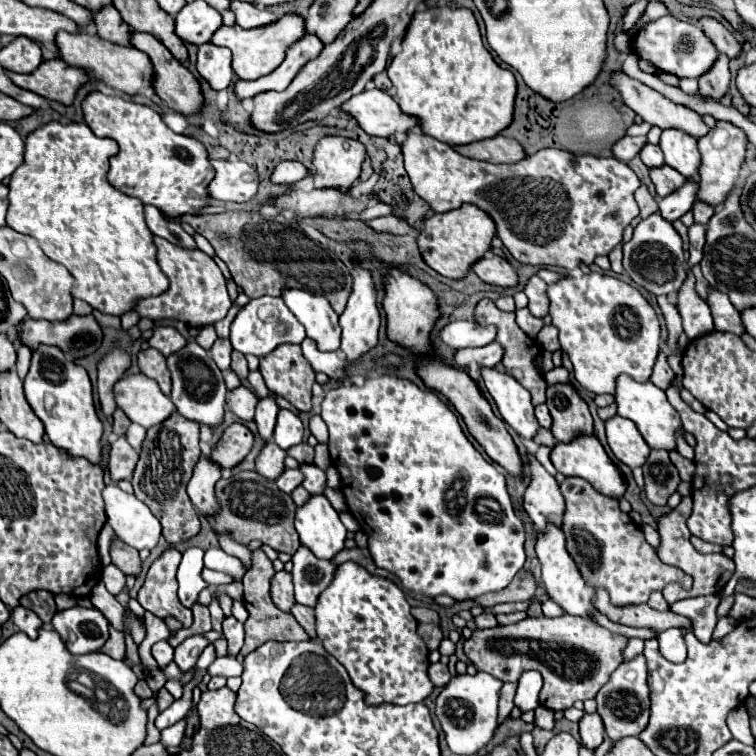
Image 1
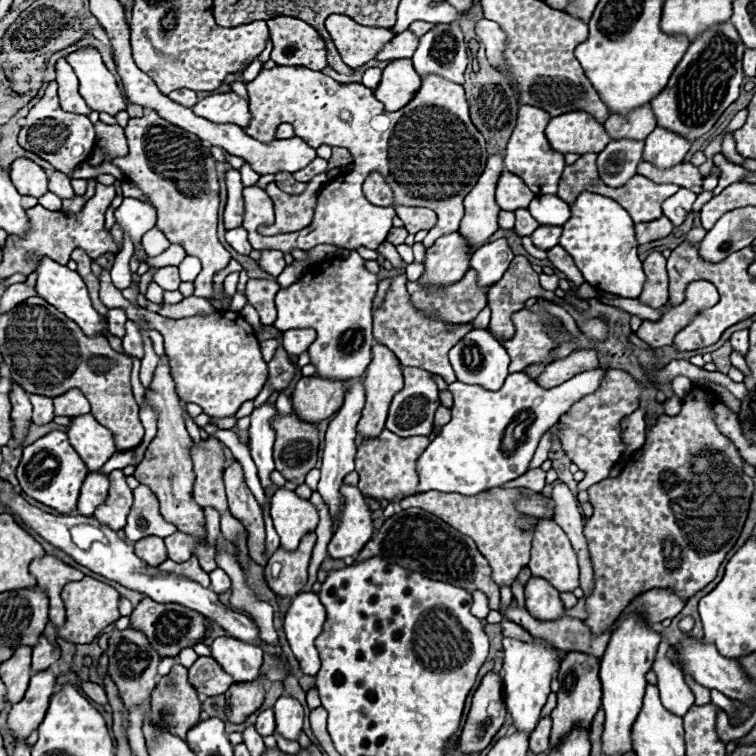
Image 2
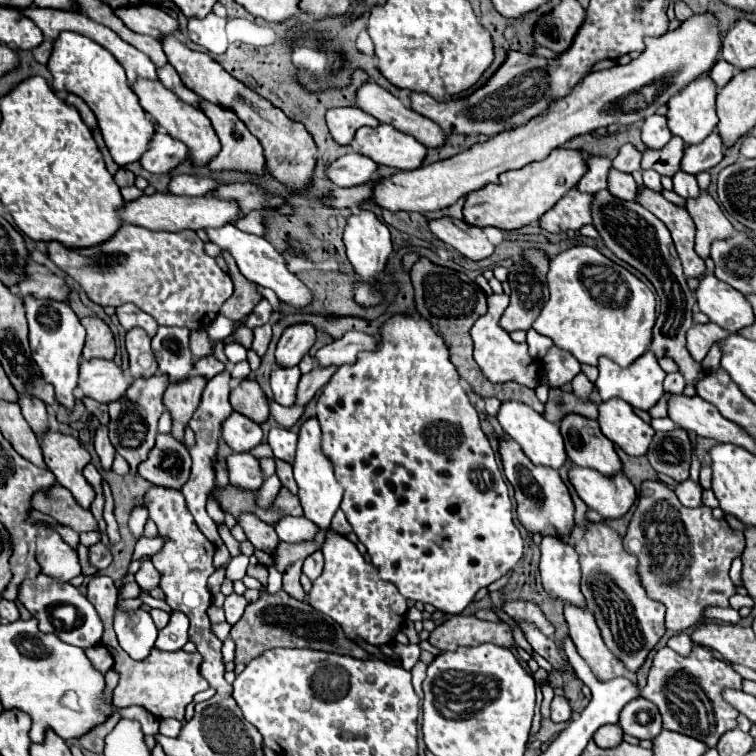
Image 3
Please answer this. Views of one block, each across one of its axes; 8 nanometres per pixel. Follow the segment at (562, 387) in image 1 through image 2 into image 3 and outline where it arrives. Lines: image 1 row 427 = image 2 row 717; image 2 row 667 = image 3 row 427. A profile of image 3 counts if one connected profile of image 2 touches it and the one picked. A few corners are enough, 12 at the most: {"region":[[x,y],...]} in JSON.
{"region":[[596,420],[560,422],[566,454],[602,476],[622,472],[614,444]]}

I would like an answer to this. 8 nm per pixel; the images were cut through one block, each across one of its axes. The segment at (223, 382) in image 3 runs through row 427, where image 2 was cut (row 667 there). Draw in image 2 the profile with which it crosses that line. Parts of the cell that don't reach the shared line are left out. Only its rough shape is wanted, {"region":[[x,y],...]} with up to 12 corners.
{"region":[[210,656],[188,668],[192,686],[220,696],[234,682]]}

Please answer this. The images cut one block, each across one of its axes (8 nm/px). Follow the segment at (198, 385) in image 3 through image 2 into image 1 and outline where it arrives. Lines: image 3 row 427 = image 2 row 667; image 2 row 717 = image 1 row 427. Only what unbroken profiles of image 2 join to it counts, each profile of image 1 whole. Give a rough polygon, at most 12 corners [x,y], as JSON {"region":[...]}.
{"region":[[200,424],[148,428],[132,484],[170,544],[200,532],[186,484]]}

